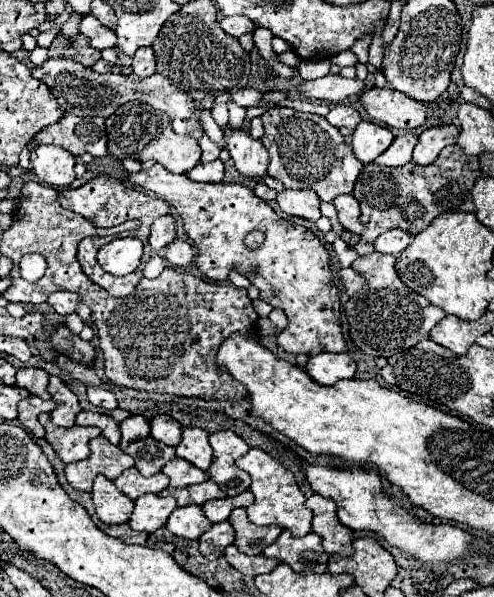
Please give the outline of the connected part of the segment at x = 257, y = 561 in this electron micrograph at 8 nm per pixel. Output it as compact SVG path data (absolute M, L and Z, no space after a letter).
M228 546L224 550L224 556L226 556L226 560L230 562L232 568L236 568L242 574L250 574L250 576L272 572L280 564L276 558L266 558L262 554L258 554L258 556L246 556L246 554L238 552L238 548L234 548L234 546Z

